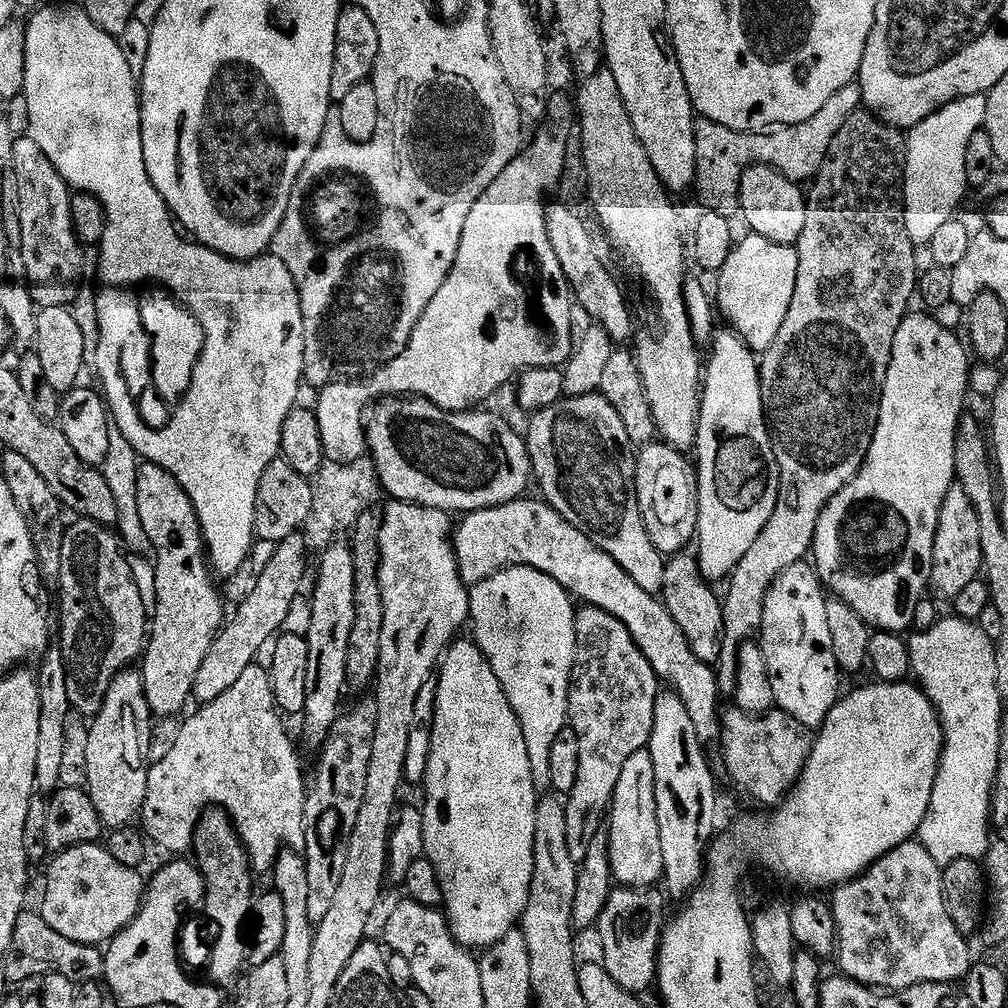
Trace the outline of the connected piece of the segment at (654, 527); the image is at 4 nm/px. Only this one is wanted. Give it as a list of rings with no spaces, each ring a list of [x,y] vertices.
[[[653,442],[645,444],[636,452],[636,495],[640,497],[640,513],[642,522],[646,526],[646,534],[650,534],[650,542],[659,550],[660,555],[671,558],[678,552],[689,547],[688,543],[696,540],[696,527],[700,517],[700,503],[698,502],[698,486],[696,469],[693,461],[688,460],[676,448],[668,444]]]

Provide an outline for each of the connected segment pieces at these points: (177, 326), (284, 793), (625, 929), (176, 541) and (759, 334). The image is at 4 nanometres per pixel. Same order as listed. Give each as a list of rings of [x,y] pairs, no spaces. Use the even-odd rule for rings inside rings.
[[[152,294],[141,301],[143,326],[151,342],[152,386],[159,396],[174,406],[181,402],[193,382],[193,372],[204,348],[204,331],[195,315],[173,297]]]
[[[254,663],[250,667],[246,667],[245,672],[238,677],[238,682],[234,682],[234,686],[230,686],[230,690],[226,690],[226,694],[222,694],[222,698],[214,698],[214,702],[203,705],[184,725],[180,728],[180,733],[172,740],[172,745],[168,748],[168,753],[161,758],[160,761],[153,763],[148,769],[148,785],[146,786],[146,798],[144,799],[144,807],[142,809],[143,831],[146,833],[147,839],[158,847],[165,848],[168,852],[176,852],[172,854],[188,854],[193,851],[194,837],[196,834],[196,824],[200,821],[200,813],[209,806],[223,806],[231,814],[234,823],[240,833],[240,839],[244,841],[250,863],[257,873],[271,873],[276,867],[276,860],[280,857],[281,852],[285,851],[286,846],[300,846],[305,843],[308,833],[308,784],[302,772],[302,764],[297,752],[294,750],[292,740],[286,730],[286,726],[282,719],[279,708],[276,705],[276,699],[273,694],[273,686],[271,673],[269,669],[262,664]]]
[[[613,887],[598,921],[600,940],[604,943],[604,968],[610,978],[618,982],[618,986],[633,994],[644,994],[658,980],[658,957],[666,919],[664,920],[665,897],[660,897],[656,891],[655,887]]]
[[[141,463],[138,474],[138,511],[142,517],[142,526],[146,526],[146,534],[150,534],[154,561],[156,560],[156,608],[154,604],[150,635],[142,653],[144,689],[153,717],[176,716],[187,706],[188,700],[190,704],[193,699],[192,687],[198,674],[198,666],[202,666],[202,658],[206,658],[214,638],[226,623],[224,600],[216,589],[217,581],[208,562],[194,502],[190,502],[186,490],[182,490],[180,483],[169,472],[162,470],[162,466]]]
[[[750,234],[733,247],[730,258],[718,273],[716,306],[730,320],[731,329],[743,338],[749,349],[763,354],[774,344],[796,292],[798,258],[795,247],[770,242]]]

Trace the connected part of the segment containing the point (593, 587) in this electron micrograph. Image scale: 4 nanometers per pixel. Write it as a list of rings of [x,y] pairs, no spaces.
[[[521,498],[511,500],[509,504],[499,504],[496,508],[483,508],[477,512],[469,512],[463,517],[464,520],[455,525],[454,528],[454,547],[456,550],[456,561],[460,567],[460,576],[464,579],[465,585],[471,586],[482,582],[486,578],[493,576],[495,572],[501,572],[503,568],[515,568],[523,566],[533,568],[547,576],[553,576],[568,591],[569,596],[585,605],[601,608],[614,618],[626,625],[630,634],[634,638],[636,645],[646,654],[652,669],[655,670],[657,677],[671,691],[677,692],[686,705],[686,710],[690,713],[690,718],[694,721],[694,730],[698,730],[698,738],[706,746],[719,741],[720,729],[722,727],[722,697],[720,687],[716,681],[716,672],[713,665],[702,662],[690,650],[678,622],[668,613],[663,599],[657,598],[653,593],[642,590],[606,550],[598,547],[593,540],[575,524],[566,522],[562,514],[558,514],[543,499],[528,500]]]

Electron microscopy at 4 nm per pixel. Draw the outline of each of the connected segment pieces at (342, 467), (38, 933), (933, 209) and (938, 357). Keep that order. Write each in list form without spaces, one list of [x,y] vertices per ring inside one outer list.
[[[365,456],[352,463],[325,463],[319,474],[311,479],[312,510],[304,527],[304,537],[309,547],[321,552],[333,543],[336,532],[349,531],[355,527],[357,518],[372,506],[377,494],[381,493],[380,477],[371,457]]]
[[[26,910],[18,918],[14,938],[6,958],[6,978],[9,982],[32,980],[39,974],[61,972],[73,983],[81,984],[88,980],[97,981],[104,970],[103,951],[95,945],[78,943],[63,937],[57,930],[51,929],[43,920],[41,913]]]
[[[963,96],[954,102],[945,104],[930,118],[926,118],[916,128],[911,129],[906,136],[906,151],[904,153],[904,217],[906,230],[913,244],[928,246],[934,234],[946,222],[957,215],[956,207],[964,200],[964,191],[969,191],[970,185],[966,178],[966,146],[970,146],[970,138],[984,127],[984,96]]]
[[[909,314],[905,316],[902,323],[898,326],[898,334],[894,338],[894,350],[892,351],[892,361],[886,374],[886,382],[882,390],[880,399],[880,413],[878,414],[878,426],[872,439],[872,445],[868,451],[868,456],[864,460],[864,465],[860,467],[860,472],[822,510],[818,518],[816,527],[816,540],[812,543],[811,555],[816,556],[814,567],[816,574],[820,578],[820,583],[835,599],[846,602],[858,618],[862,618],[868,623],[869,629],[881,632],[907,633],[907,628],[916,620],[916,611],[920,608],[920,599],[930,588],[932,579],[932,559],[934,558],[934,542],[936,541],[936,531],[940,521],[940,511],[944,505],[946,494],[954,486],[956,480],[956,463],[954,462],[954,446],[956,445],[956,431],[960,425],[960,417],[965,415],[964,399],[970,396],[969,391],[969,371],[968,356],[970,352],[963,344],[960,345],[959,335],[955,331],[944,328],[939,319],[931,320],[928,316],[915,316]]]

